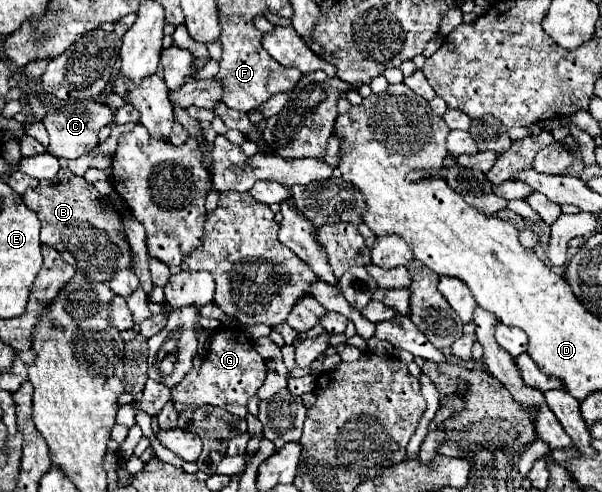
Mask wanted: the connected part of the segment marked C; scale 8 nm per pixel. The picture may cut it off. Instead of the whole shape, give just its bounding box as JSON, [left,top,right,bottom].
[42,100,114,160]

